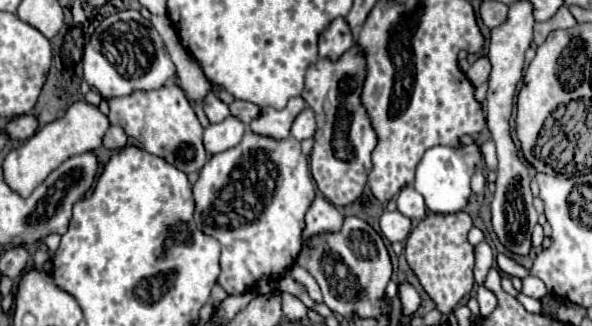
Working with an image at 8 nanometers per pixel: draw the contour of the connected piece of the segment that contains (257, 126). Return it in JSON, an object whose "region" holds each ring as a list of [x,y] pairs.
{"region":[[[293,97],[285,109],[273,109],[263,107],[259,117],[251,121],[251,131],[257,135],[267,135],[271,139],[287,139],[291,129],[291,119],[295,119],[305,107],[305,101],[301,97]]]}

